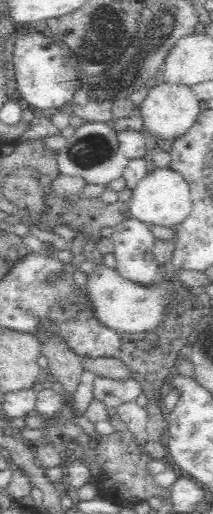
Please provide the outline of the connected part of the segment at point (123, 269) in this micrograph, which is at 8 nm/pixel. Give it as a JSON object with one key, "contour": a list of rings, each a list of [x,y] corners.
{"contour":[[[130,217],[129,219],[124,219],[121,223],[118,223],[111,227],[113,234],[109,237],[114,244],[114,257],[116,258],[115,270],[124,277],[124,279],[130,280],[138,285],[144,287],[155,286],[161,282],[161,277],[159,275],[160,266],[154,259],[154,254],[156,253],[156,246],[154,242],[157,240],[150,228],[146,223],[142,223],[138,219]]]}

